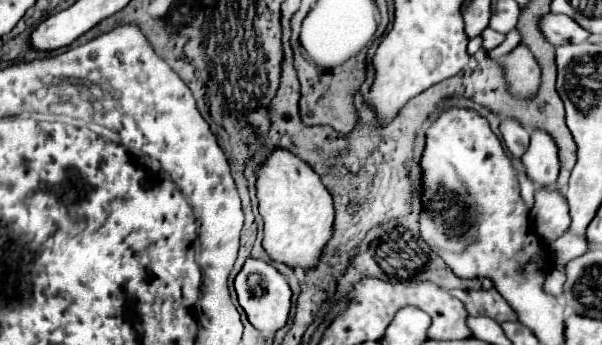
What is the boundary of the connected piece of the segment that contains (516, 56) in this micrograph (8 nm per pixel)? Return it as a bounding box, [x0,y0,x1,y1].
[500,43,542,99]

